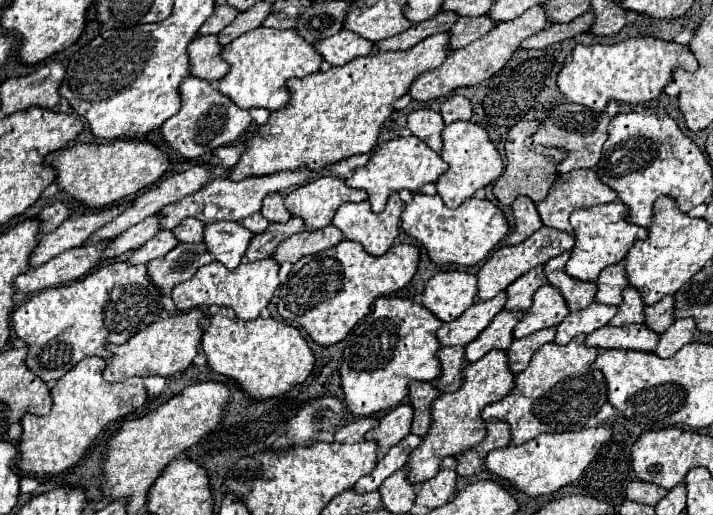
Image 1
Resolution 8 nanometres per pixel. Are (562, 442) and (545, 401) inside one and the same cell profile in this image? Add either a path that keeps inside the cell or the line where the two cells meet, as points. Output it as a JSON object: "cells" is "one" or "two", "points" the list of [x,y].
{"cells":"two","points":[[511,444],[526,443],[543,433],[562,433],[584,429]]}

